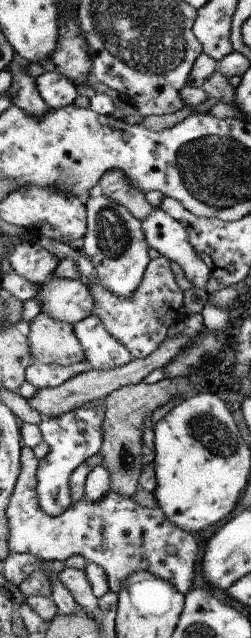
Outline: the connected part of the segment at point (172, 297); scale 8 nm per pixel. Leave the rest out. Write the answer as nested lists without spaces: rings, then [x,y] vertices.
[[[161,255],[157,259],[151,259],[143,275],[141,286],[131,298],[115,296],[106,288],[105,284],[99,282],[97,276],[91,275],[89,278],[89,288],[95,301],[94,315],[99,317],[105,330],[112,334],[115,340],[119,340],[135,360],[153,355],[167,340],[169,328],[177,320],[181,320],[181,314],[185,314],[183,292],[177,286],[175,276],[169,266],[171,266],[171,262],[166,256]]]

